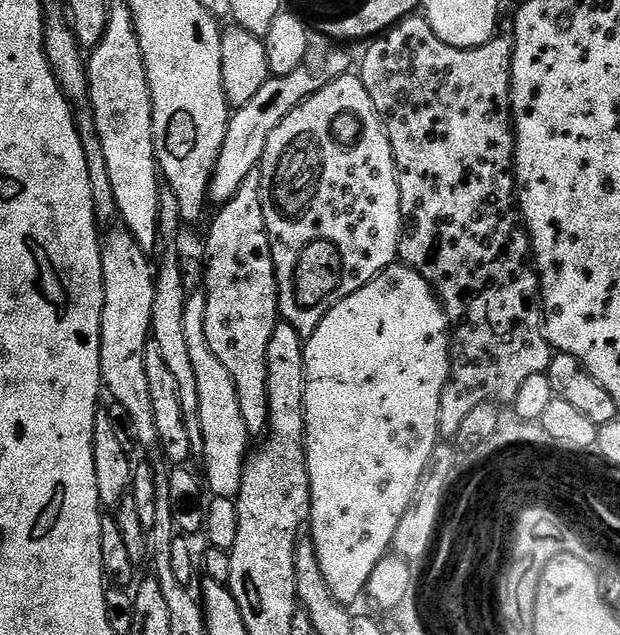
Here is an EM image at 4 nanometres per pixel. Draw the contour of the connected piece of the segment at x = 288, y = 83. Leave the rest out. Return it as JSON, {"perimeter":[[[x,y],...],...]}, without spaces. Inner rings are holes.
{"perimeter":[[[334,50],[319,66],[312,67],[313,65],[307,64],[296,68],[296,72],[288,72],[288,76],[271,76],[264,88],[260,88],[260,92],[256,92],[256,96],[248,100],[248,104],[237,107],[231,113],[228,132],[224,136],[220,156],[216,160],[214,175],[210,177],[209,201],[221,204],[232,200],[232,196],[240,192],[240,184],[244,184],[248,172],[261,167],[264,148],[268,148],[268,136],[276,132],[276,124],[280,124],[280,120],[284,120],[284,116],[288,116],[288,112],[295,110],[304,100],[320,92],[320,88],[324,88],[340,76],[351,73],[353,66],[350,65],[353,62],[355,65],[356,58],[348,51]]]}

